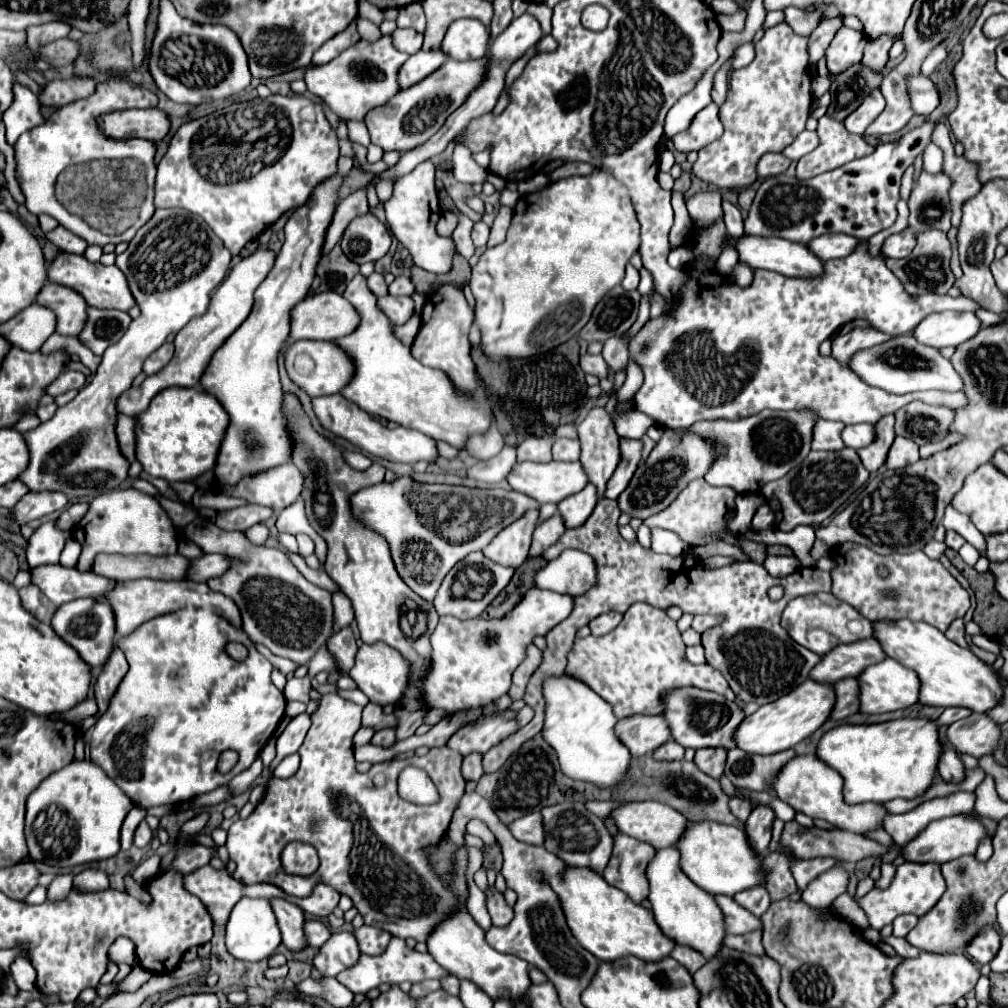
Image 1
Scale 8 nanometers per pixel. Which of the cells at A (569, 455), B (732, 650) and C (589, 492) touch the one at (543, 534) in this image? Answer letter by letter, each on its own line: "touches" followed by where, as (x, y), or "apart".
A: apart
B: touches (555, 542)
C: touches (563, 519)

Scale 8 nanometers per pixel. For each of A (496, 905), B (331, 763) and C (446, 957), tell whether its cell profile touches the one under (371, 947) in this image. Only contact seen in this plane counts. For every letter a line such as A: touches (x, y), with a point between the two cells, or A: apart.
A: apart
B: touches (380, 928)
C: apart

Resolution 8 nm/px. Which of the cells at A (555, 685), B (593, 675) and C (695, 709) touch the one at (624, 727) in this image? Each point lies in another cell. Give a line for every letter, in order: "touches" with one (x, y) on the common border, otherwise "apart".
A: touches (620, 741)
B: touches (640, 714)
C: touches (667, 726)

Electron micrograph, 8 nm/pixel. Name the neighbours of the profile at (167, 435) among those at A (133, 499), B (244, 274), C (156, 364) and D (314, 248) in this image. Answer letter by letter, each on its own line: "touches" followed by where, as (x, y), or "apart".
A: apart
B: touches (160, 391)
C: apart
D: touches (227, 422)

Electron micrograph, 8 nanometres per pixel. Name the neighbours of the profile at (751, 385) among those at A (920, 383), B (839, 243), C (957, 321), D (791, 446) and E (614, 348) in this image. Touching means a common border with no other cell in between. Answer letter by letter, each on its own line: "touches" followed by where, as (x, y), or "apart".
A: touches (896, 393)
B: touches (844, 255)
C: touches (942, 311)
D: touches (756, 413)
E: touches (627, 348)

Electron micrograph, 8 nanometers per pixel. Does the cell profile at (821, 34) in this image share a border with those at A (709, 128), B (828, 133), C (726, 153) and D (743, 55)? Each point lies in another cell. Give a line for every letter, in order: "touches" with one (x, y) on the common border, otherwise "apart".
A: apart
B: apart
C: touches (808, 49)
D: apart

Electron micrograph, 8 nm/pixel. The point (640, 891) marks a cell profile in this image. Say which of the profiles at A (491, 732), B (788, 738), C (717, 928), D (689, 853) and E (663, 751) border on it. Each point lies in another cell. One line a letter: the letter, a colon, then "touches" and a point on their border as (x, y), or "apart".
A: apart
B: apart
C: touches (646, 874)
D: apart
E: apart

